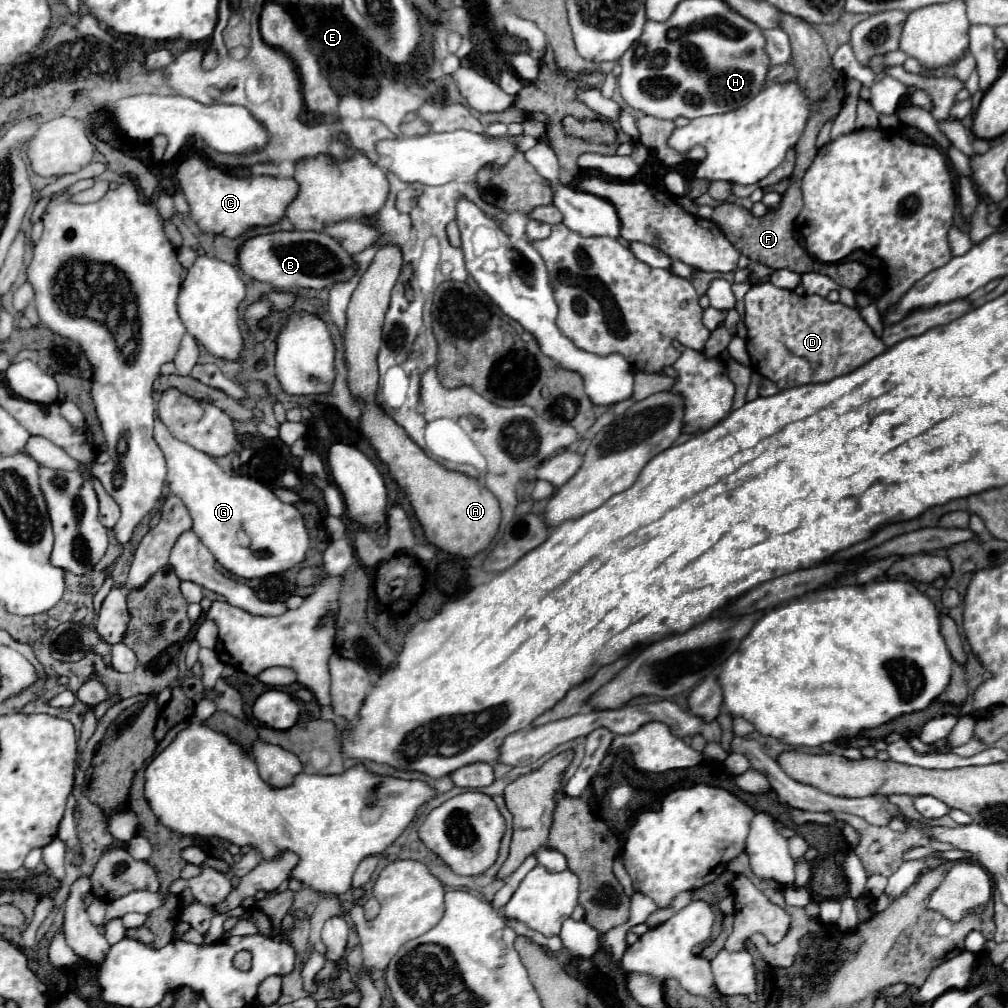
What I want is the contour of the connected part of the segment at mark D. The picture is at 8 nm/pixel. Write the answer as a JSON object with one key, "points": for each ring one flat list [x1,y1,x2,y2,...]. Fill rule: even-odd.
{"points":[[756,283,744,295,744,307,744,325,748,329,746,345,752,367,766,379,774,381,780,389,830,381,838,375,852,373,860,365,886,351,886,345,866,325,858,309,846,307,842,303,830,303,820,295,796,295,794,291,780,289,772,283]]}

